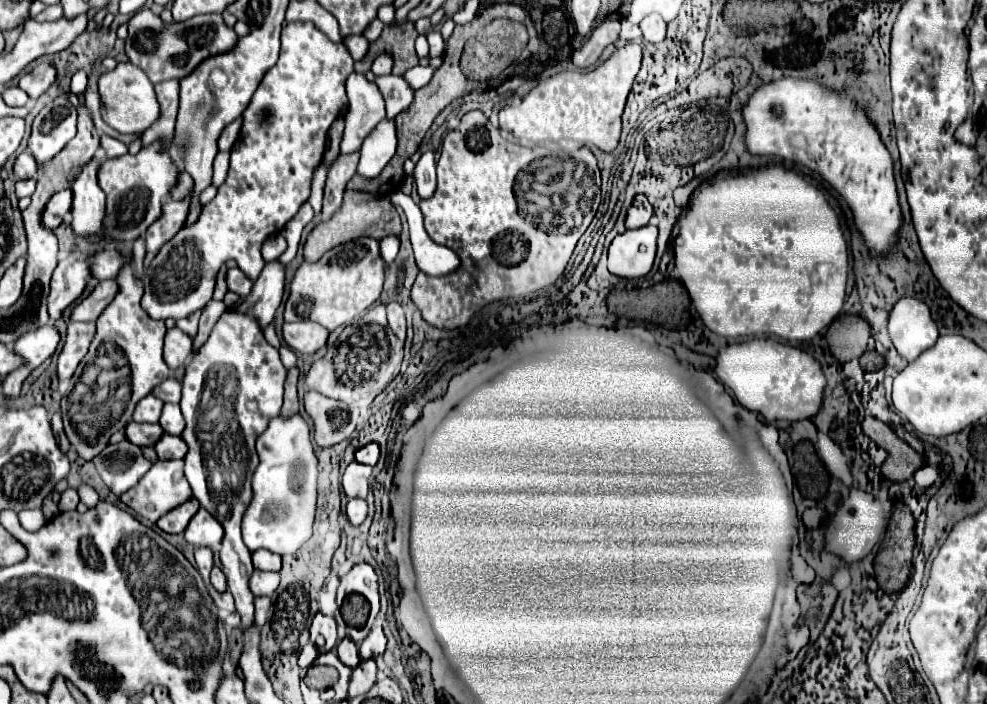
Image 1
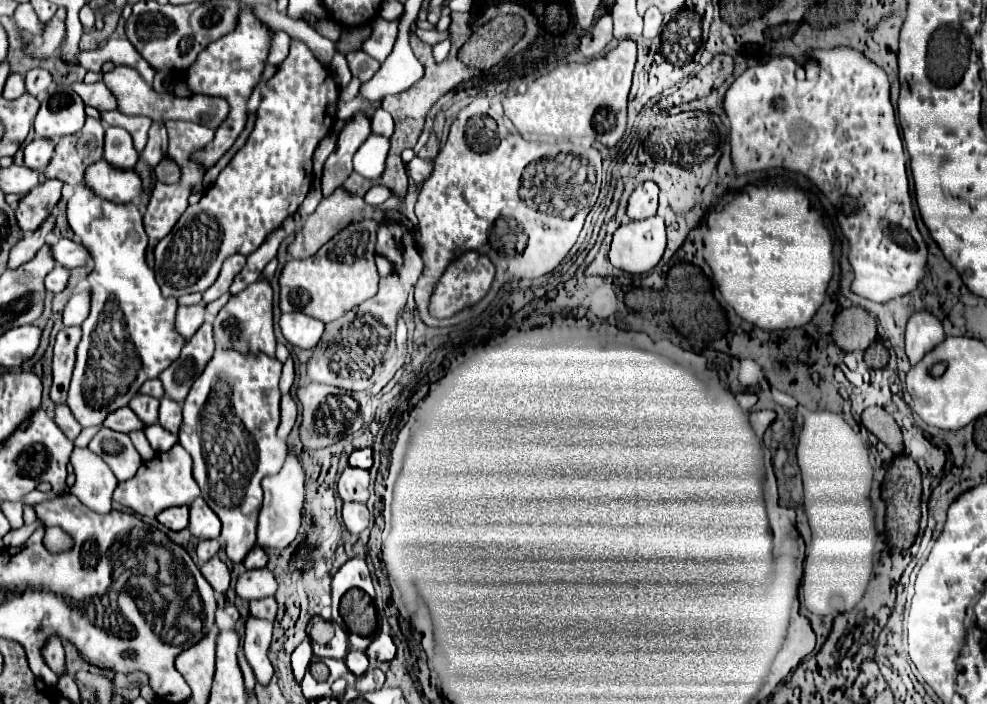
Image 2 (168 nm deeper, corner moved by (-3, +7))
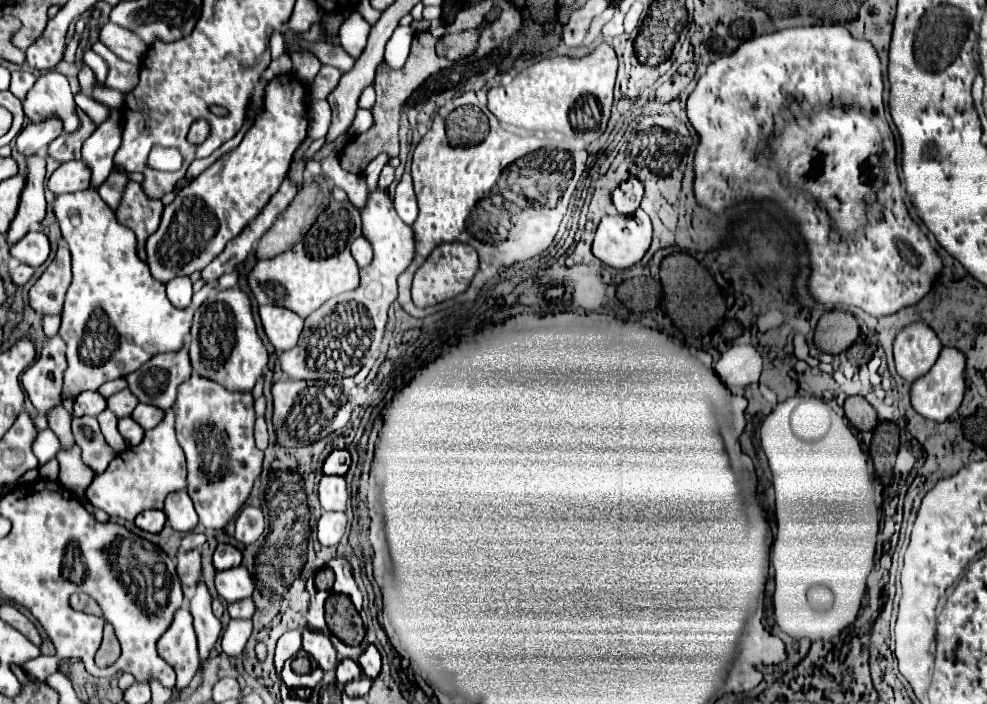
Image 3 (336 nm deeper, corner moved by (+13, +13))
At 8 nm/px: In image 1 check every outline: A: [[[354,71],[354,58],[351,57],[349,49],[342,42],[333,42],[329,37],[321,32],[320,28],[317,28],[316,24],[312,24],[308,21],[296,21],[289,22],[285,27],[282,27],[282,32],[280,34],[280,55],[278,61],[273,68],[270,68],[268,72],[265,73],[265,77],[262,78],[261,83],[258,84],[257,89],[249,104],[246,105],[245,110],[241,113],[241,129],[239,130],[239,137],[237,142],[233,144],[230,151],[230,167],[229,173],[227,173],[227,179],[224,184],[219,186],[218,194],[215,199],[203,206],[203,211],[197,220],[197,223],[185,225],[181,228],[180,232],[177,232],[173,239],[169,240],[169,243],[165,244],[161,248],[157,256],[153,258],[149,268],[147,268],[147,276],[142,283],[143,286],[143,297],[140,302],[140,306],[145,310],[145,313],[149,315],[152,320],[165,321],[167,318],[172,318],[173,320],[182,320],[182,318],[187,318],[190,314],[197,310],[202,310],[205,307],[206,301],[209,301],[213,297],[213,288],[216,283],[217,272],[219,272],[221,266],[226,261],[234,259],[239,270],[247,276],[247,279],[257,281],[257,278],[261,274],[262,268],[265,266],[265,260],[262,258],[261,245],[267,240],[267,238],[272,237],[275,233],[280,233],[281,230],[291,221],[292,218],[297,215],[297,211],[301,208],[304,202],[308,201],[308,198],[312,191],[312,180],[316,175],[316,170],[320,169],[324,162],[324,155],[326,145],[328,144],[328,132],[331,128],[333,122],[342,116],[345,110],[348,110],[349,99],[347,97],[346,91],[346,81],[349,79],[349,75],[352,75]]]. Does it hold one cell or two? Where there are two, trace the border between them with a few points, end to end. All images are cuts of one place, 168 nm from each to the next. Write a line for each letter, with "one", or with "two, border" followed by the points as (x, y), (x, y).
A: one

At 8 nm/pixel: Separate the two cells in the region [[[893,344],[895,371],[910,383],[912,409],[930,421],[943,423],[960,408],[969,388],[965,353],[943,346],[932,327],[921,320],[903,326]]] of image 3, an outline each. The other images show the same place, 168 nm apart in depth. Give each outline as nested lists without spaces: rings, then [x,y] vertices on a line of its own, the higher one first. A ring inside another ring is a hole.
[[[921,320],[903,326],[893,344],[895,371],[910,384],[928,374],[943,349],[936,332]]]
[[[943,346],[937,359],[928,374],[910,384],[909,396],[912,409],[930,421],[943,423],[960,408],[962,400],[968,391],[966,382],[967,358],[965,353],[955,350],[951,346]]]

